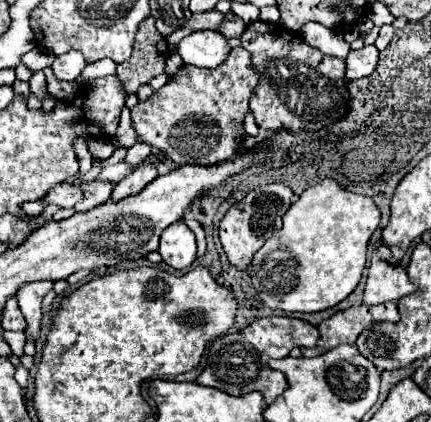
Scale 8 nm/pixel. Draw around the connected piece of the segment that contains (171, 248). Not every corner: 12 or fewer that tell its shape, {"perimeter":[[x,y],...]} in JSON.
{"perimeter":[[183,222],[161,234],[159,254],[175,270],[191,266],[195,234]]}

